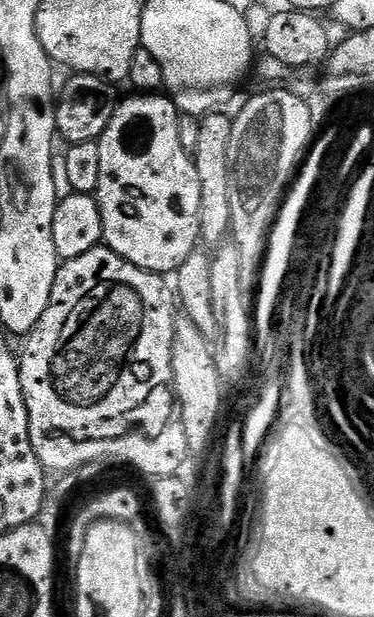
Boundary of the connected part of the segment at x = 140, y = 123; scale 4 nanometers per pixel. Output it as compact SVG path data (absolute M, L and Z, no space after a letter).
M134 93L131 99L123 98L118 104L112 121L108 121L108 129L98 138L100 149L100 185L96 192L96 198L102 210L102 237L105 246L112 248L120 257L127 259L132 265L136 265L145 271L152 271L155 275L163 277L177 272L184 261L196 250L199 250L201 240L201 201L200 201L200 177L196 177L196 165L194 164L191 152L180 145L180 125L178 124L180 112L178 106L162 93Z

